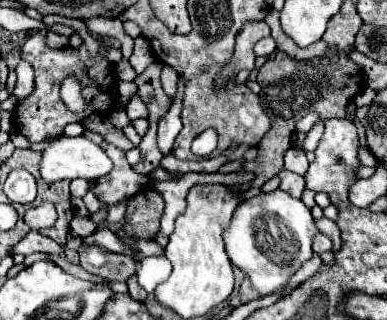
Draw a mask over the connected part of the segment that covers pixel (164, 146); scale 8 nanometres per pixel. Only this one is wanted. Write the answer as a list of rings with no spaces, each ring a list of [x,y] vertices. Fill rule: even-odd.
[[[179,77],[179,83],[177,83],[177,95],[173,97],[173,105],[171,105],[171,109],[167,111],[167,115],[159,121],[157,145],[159,145],[159,149],[161,149],[163,155],[171,153],[173,143],[175,143],[175,139],[177,139],[181,127],[183,127],[183,123],[181,123],[181,107],[183,107],[181,101],[183,101],[183,97],[179,97],[179,95],[183,95],[185,83],[187,83],[187,81],[185,81],[183,77]]]

